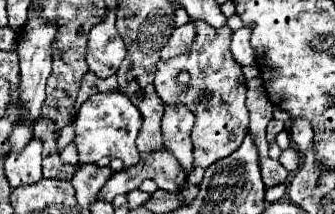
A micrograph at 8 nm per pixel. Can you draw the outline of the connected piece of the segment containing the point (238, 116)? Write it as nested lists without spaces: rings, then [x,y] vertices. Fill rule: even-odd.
[[[197,23],[197,37],[191,49],[175,59],[157,63],[153,85],[159,99],[167,107],[173,107],[173,103],[185,103],[185,107],[189,107],[189,111],[193,111],[195,115],[195,125],[191,131],[195,159],[193,159],[193,173],[187,177],[187,183],[193,185],[201,183],[203,173],[209,165],[239,149],[249,129],[249,113],[245,107],[247,83],[239,63],[233,59],[229,51],[231,33],[233,31],[227,25],[221,29],[213,29],[207,23]],[[179,71],[187,71],[191,75],[187,87],[177,85],[175,77]]]

